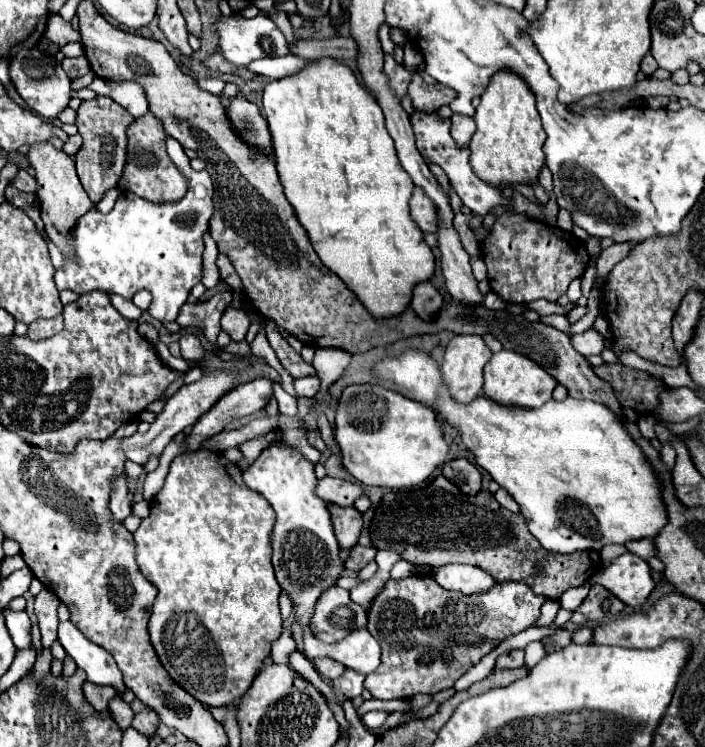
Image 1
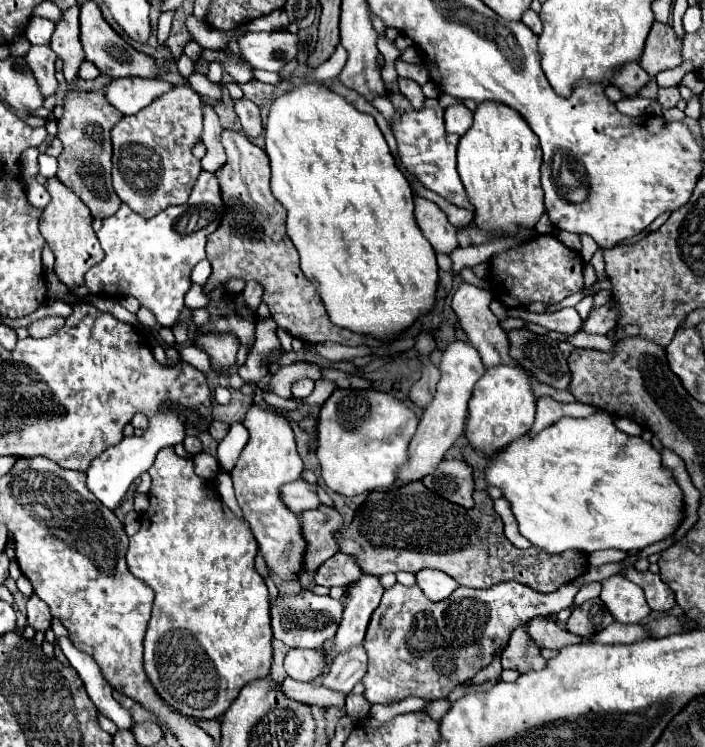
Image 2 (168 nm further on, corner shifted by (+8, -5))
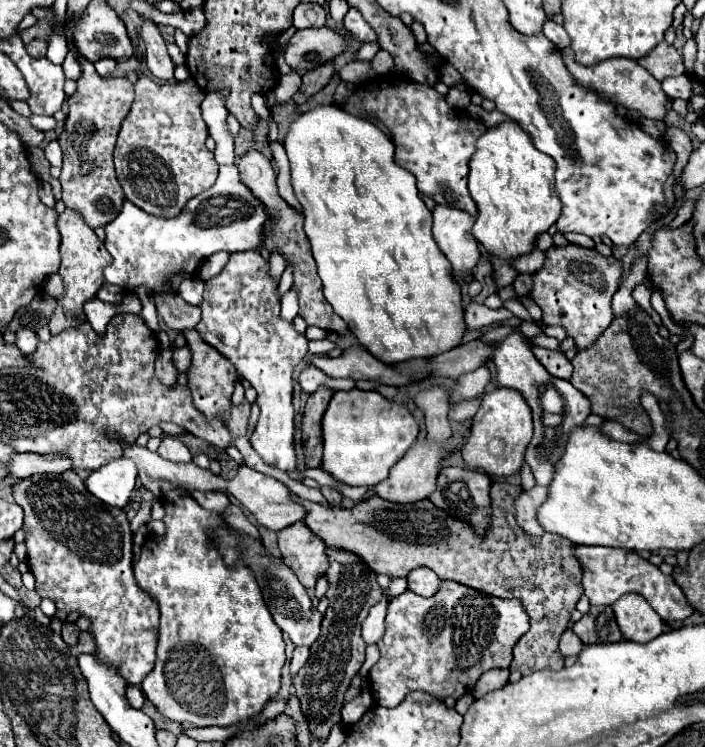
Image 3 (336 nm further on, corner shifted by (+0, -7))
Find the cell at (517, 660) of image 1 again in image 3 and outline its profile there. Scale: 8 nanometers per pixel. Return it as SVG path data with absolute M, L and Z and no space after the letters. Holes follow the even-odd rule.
M492 483L492 519L482 537L474 533L468 521L444 513L440 507L432 505L430 499L402 505L388 503L374 495L352 509L332 509L304 499L298 501L308 511L304 523L320 535L328 547L358 553L376 575L408 577L412 569L428 567L444 581L470 585L472 589L504 599L518 597L530 615L530 629L514 647L510 671L530 675L540 669L558 671L564 667L558 639L566 631L570 613L582 595L580 581L584 573L574 555L576 545L570 541L562 541L558 535L530 537L520 531L512 507L512 501L520 491L522 487L518 485Z

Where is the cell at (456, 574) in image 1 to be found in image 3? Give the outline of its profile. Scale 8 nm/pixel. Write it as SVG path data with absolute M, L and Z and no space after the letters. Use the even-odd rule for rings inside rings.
M414 569L408 575L408 589L414 591L416 595L422 597L432 597L436 593L436 589L440 589L440 577L436 577L436 573L432 573L432 569Z

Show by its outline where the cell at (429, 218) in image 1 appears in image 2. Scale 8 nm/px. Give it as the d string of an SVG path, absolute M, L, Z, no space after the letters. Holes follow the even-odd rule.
M418 197L414 213L418 227L422 229L422 235L430 241L436 253L450 255L454 249L458 249L456 227L450 225L446 213L434 201Z

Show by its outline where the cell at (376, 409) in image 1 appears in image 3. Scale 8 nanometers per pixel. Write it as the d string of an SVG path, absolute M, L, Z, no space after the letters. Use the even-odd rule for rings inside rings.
M336 391L322 419L324 457L322 469L346 485L376 487L390 473L390 467L408 451L418 437L418 423L412 413L382 397L376 391Z

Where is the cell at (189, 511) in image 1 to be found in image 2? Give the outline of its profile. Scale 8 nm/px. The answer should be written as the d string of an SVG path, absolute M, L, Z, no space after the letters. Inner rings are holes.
M168 447L168 449L158 451L156 461L154 461L154 465L150 467L148 473L152 477L152 487L150 487L150 493L148 493L150 507L142 515L142 527L140 527L140 531L130 537L130 547L126 551L126 563L128 563L130 573L136 575L138 579L142 579L144 583L148 583L154 589L154 593L156 593L152 619L148 623L148 631L146 631L146 639L144 639L144 671L146 671L148 681L156 689L156 693L164 699L164 703L170 705L180 715L194 717L194 719L218 719L218 717L222 717L226 713L226 709L238 697L238 693L240 693L240 689L244 685L252 683L256 679L268 677L270 675L270 667L272 667L272 629L270 629L268 589L266 589L262 577L258 575L258 571L254 569L254 557L256 557L256 551L258 551L258 543L252 537L248 523L246 521L240 521L222 503L222 499L212 493L210 483L206 479L200 479L194 473L192 461L186 461L186 459L178 457L174 453L174 447Z

